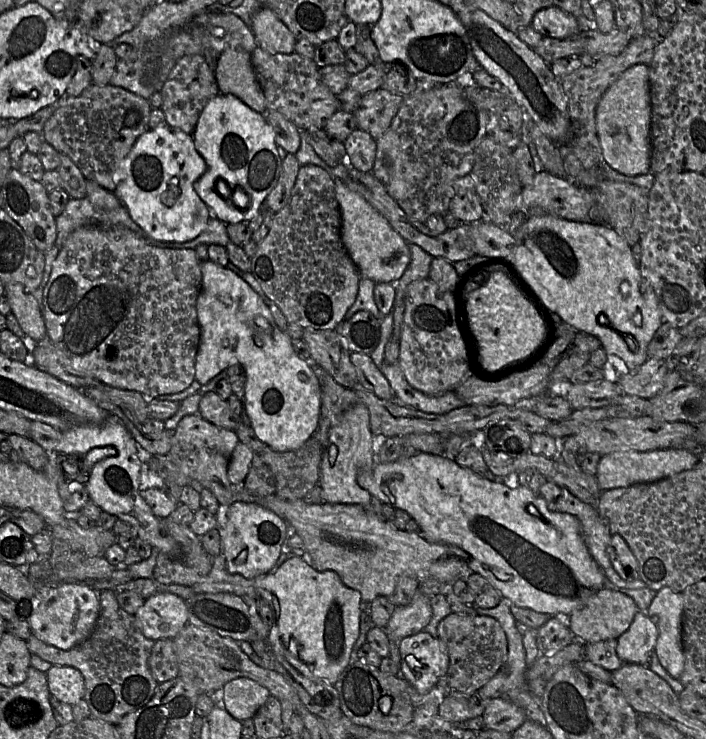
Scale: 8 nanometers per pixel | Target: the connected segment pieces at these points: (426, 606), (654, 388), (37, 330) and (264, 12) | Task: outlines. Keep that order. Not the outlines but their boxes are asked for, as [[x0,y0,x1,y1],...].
[[387,591,432,641],[619,358,668,400],[4,283,47,341],[251,6,297,54]]

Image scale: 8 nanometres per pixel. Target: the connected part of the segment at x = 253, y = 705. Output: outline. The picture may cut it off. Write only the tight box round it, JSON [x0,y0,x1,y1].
[217,677,270,721]

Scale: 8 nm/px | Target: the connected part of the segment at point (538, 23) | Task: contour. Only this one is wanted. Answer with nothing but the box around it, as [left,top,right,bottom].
[530,6,582,39]

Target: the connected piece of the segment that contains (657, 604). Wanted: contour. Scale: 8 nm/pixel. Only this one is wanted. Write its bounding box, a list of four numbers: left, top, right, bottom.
[646,587,685,679]

